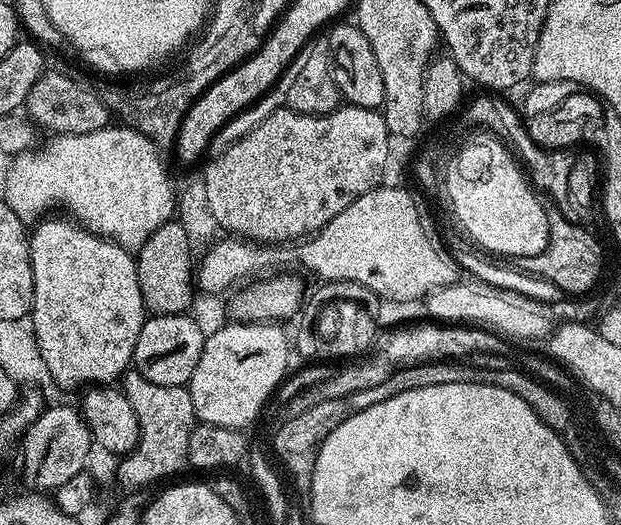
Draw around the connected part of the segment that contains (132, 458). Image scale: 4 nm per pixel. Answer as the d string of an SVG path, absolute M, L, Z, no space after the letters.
M135 371L124 374L123 392L135 409L139 423L137 446L130 453L120 458L121 466L117 469L117 477L125 485L145 487L152 481L161 481L181 468L186 468L189 460L189 444L191 431L197 421L195 407L191 403L191 395L186 386L159 387L159 383L151 383L151 379L143 379Z

